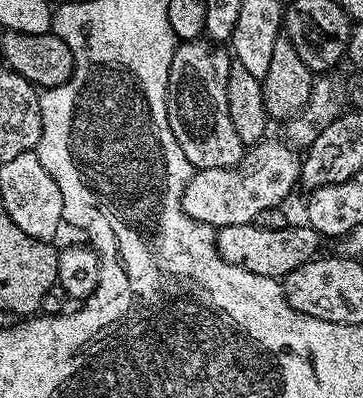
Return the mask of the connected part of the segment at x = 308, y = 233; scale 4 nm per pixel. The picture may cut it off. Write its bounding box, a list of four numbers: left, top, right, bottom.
[216,223,322,278]

